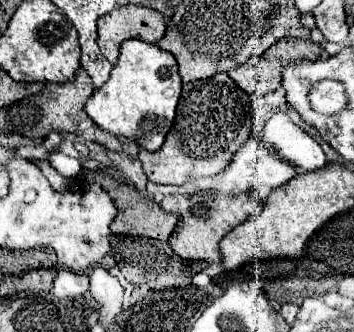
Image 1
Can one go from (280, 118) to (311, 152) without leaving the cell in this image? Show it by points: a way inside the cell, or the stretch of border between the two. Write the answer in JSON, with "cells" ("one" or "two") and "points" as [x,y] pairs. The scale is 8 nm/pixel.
{"cells":"one","points":[[291,139]]}

